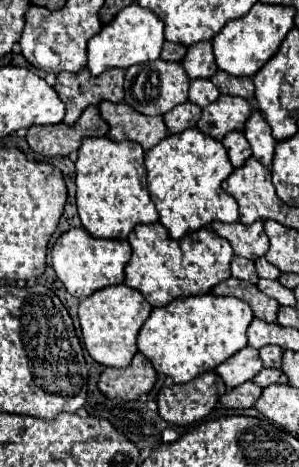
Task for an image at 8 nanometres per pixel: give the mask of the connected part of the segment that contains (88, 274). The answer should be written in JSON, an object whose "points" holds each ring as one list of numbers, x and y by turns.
{"points":[[70,228,52,246,52,268,72,296,86,298,100,288,124,282,124,266,130,260,130,250,130,244,124,240,102,240,90,236,84,228]]}

